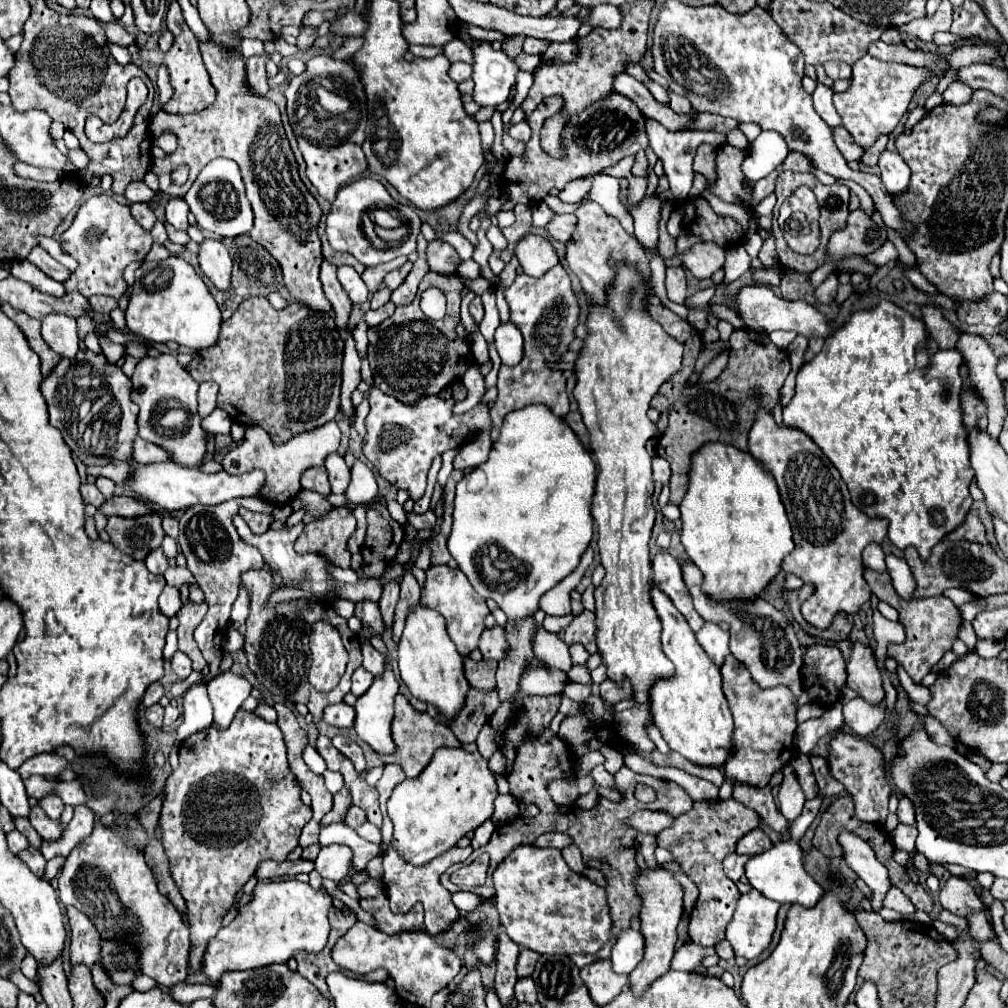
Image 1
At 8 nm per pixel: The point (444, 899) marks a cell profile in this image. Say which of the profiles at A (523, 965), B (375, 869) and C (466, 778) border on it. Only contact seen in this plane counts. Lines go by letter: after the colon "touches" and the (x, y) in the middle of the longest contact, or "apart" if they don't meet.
A: apart
B: touches (383, 868)
C: touches (425, 862)

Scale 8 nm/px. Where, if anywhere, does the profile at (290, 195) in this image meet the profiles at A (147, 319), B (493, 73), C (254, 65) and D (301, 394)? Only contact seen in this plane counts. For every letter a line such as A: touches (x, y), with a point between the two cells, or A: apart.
A: apart
B: apart
C: touches (247, 82)
D: touches (311, 307)

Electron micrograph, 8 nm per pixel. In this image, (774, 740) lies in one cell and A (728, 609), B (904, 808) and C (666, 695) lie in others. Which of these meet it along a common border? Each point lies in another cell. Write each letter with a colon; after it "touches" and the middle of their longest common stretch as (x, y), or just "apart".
A: touches (756, 682)
B: apart
C: touches (730, 714)

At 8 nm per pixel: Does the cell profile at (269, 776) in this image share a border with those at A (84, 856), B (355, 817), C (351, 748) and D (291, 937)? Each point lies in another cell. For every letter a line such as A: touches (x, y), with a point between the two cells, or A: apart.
A: touches (189, 950)
B: apart
C: apart
D: touches (206, 947)

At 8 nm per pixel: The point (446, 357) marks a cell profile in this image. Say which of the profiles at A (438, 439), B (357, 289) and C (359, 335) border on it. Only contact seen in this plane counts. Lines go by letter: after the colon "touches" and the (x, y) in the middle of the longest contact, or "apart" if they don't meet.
A: touches (404, 401)
B: apart
C: touches (368, 342)

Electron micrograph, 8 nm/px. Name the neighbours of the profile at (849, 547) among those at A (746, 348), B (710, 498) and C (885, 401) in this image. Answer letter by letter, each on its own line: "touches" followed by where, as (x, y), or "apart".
A: touches (754, 421)
B: touches (781, 501)
C: touches (840, 475)

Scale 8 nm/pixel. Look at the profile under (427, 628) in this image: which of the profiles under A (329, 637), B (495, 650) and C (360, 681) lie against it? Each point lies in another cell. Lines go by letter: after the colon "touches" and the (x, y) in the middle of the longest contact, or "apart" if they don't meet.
A: apart
B: apart
C: apart

